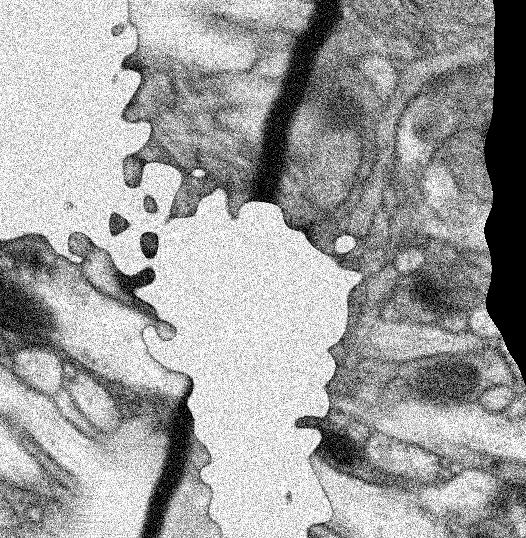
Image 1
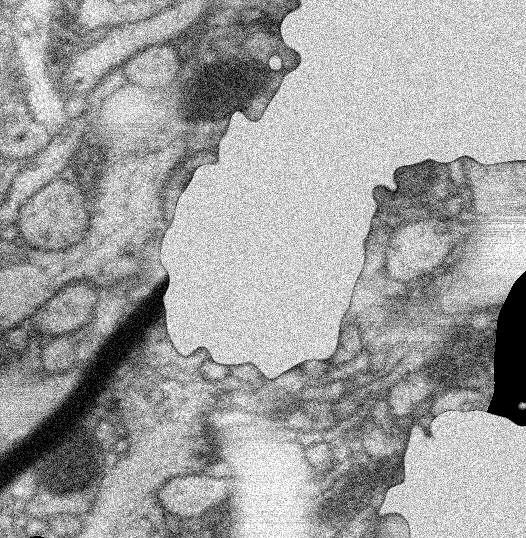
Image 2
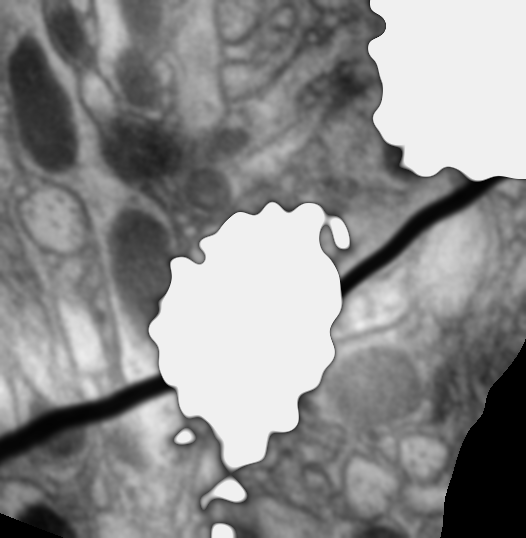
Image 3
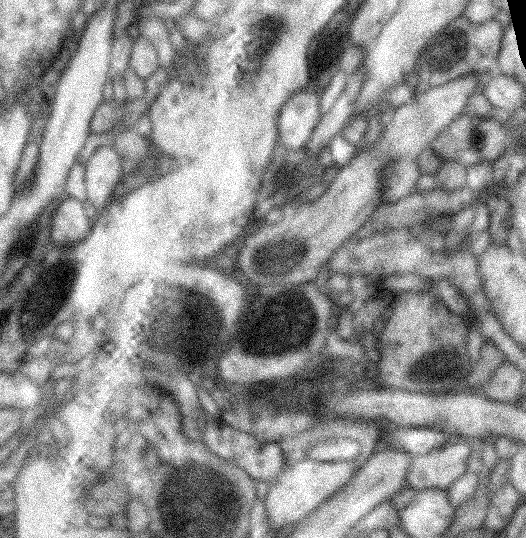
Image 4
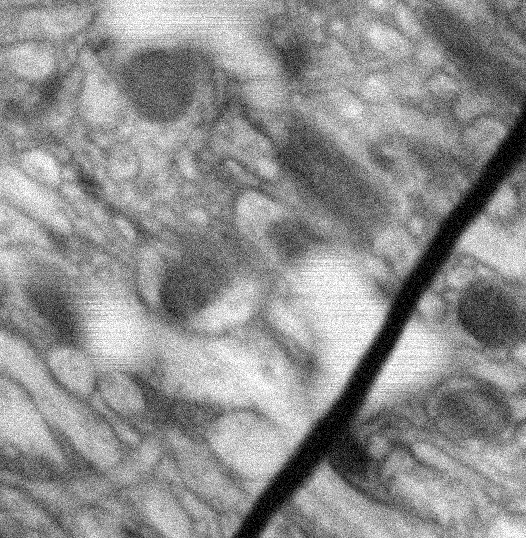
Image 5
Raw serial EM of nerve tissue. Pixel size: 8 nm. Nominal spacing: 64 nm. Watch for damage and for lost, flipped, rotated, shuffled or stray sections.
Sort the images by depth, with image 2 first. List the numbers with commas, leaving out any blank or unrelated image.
2, 5, 1, 4, 3

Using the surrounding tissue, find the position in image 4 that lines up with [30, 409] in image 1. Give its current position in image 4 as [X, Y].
[46, 183]

